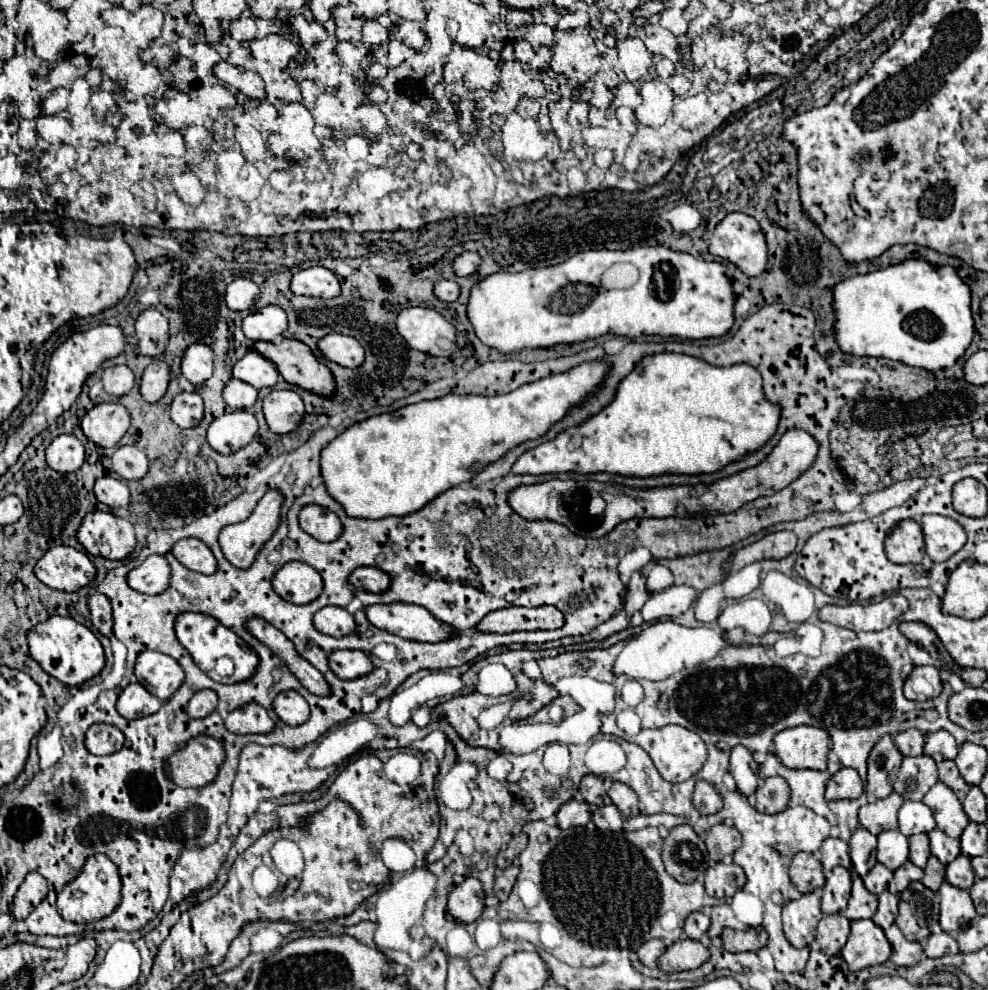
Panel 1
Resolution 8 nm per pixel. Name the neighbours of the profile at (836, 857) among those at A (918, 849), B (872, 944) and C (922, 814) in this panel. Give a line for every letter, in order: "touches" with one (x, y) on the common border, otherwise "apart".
A: apart
B: apart
C: apart

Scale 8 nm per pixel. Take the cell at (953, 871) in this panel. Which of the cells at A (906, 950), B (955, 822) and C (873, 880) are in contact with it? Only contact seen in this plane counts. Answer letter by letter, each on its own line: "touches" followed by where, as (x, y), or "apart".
A: apart
B: apart
C: apart

